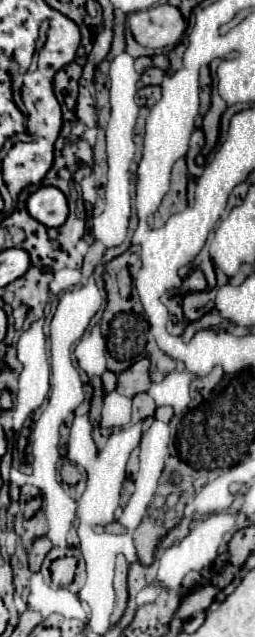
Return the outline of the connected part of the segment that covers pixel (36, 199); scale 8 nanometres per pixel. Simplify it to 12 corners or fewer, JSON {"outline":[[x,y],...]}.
{"outline":[[42,185],[28,211],[50,227],[64,225],[68,201],[58,187]]}

